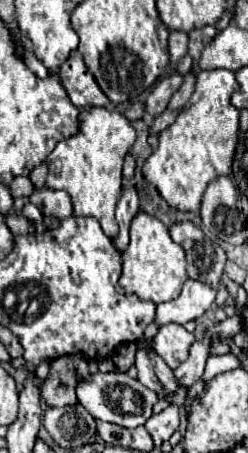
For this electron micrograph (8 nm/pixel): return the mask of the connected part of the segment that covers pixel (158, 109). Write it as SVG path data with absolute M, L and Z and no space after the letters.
M175 72L175 74L167 74L165 78L159 78L155 82L155 86L151 88L147 102L145 102L145 112L151 116L151 110L155 116L159 116L165 108L169 98L179 90L179 86L183 84L183 74Z

